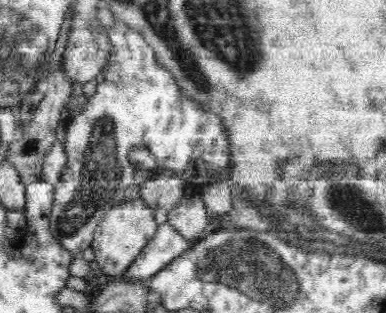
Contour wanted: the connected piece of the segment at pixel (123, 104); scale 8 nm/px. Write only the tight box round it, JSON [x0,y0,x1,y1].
[49,20,229,253]

